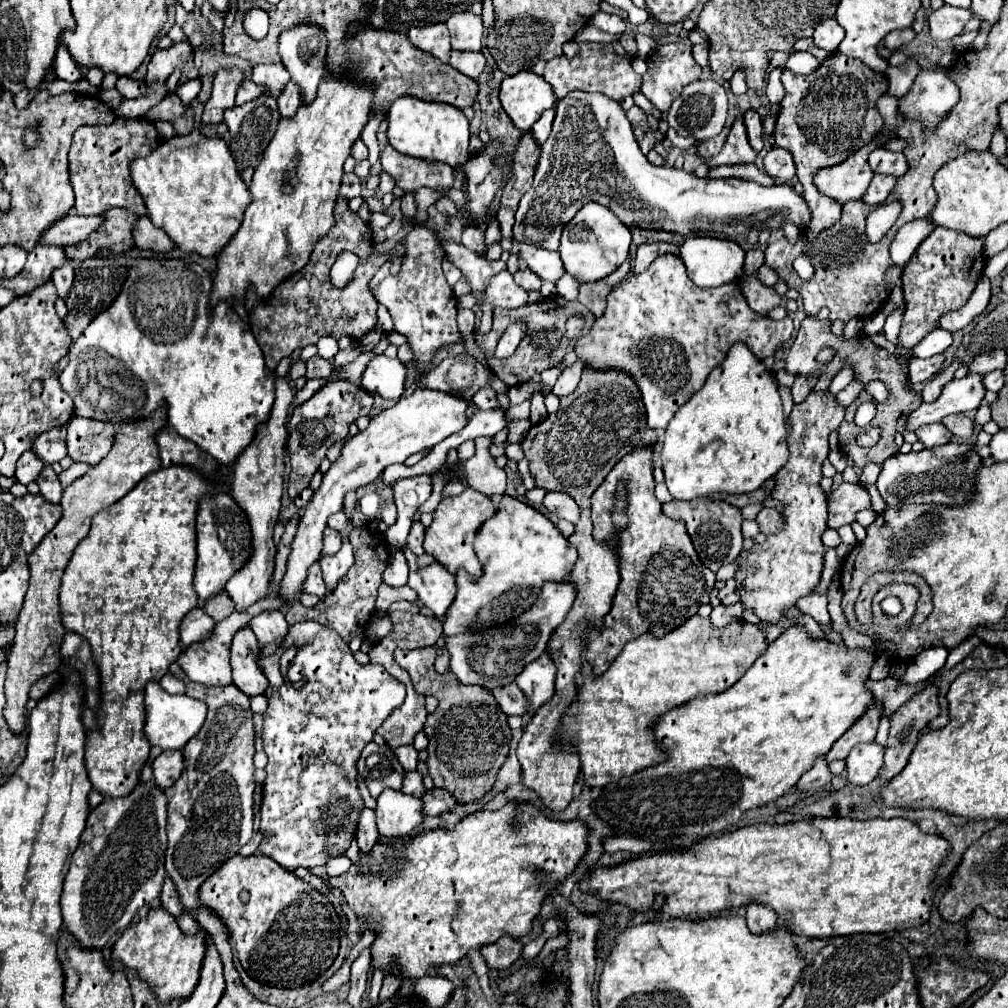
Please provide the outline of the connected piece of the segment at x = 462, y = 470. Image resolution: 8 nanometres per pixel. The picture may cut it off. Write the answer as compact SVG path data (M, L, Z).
M478 437L474 440L475 455L465 462L455 465L444 464L441 472L449 479L466 479L469 486L485 496L503 496L505 494L505 470L497 468L494 458L489 453L492 437Z

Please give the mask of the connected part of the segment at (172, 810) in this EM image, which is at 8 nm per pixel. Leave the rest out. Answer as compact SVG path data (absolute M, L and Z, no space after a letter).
M197 682L187 684L187 694L209 706L207 720L183 748L181 778L165 792L167 796L167 876L175 882L185 908L199 906L199 886L253 834L253 712L249 696L233 684L209 688Z

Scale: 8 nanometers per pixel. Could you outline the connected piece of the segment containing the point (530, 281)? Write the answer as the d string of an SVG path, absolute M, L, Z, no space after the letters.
M527 268L527 270L515 272L513 278L515 278L515 282L517 282L521 288L525 288L527 292L529 292L529 290L539 290L539 288L541 288L541 278L537 278L529 268Z

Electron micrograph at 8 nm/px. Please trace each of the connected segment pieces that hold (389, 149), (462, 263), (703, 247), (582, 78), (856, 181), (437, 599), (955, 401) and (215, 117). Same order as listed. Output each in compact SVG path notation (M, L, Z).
M385 146L381 152L381 164L395 184L405 192L415 192L421 186L431 190L449 190L455 178L455 172L449 168L449 164L417 160L413 156L399 154L393 146Z
M441 240L441 246L447 252L449 260L463 272L463 276L471 284L473 294L481 302L483 300L483 292L485 292L489 280L497 272L505 270L505 262L503 260L487 260L487 258L481 258L481 256L473 254L471 250L467 250L463 244L455 244L455 242L449 242L449 240Z
M691 236L681 246L681 260L687 266L689 278L699 288L717 288L721 284L729 284L733 280L739 280L743 276L743 264L745 264L745 250L731 242L721 238L709 238L709 236Z
M583 42L577 56L565 58L557 56L547 62L543 78L551 84L553 94L561 100L573 90L583 90L583 92L601 92L617 102L621 102L625 96L633 96L635 92L641 90L641 76L633 72L631 68L631 58L619 50L619 54L611 48L611 44L591 44Z
M875 141L869 142L865 148L857 150L857 154L849 156L849 160L837 164L833 168L821 168L821 172L817 172L817 176L813 176L815 188L823 196L833 198L839 204L843 204L847 200L859 200L865 194L865 190L873 178L873 172L867 164L867 156L873 148L876 148Z
M431 564L423 570L411 572L407 582L417 594L419 600L437 616L443 618L455 598L457 586L455 576L447 572L447 568L441 568L441 564Z
M967 374L961 380L951 380L945 388L943 394L931 402L931 404L921 404L905 424L905 430L915 432L917 428L933 422L941 422L945 416L955 414L955 412L971 412L975 410L983 396L985 396L985 386L981 382L983 378L979 374Z
M223 68L213 78L213 94L203 110L203 124L223 122L223 112L235 106L235 90L243 80L239 68Z

